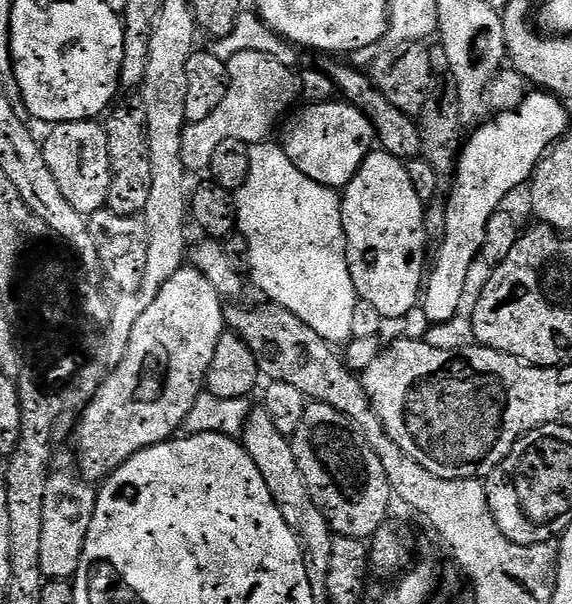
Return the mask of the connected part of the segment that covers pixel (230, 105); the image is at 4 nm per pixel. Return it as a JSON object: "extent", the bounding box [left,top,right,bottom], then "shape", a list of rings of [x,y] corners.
{"extent":[181,51,298,171],"shape":[[[245,51],[235,55],[227,65],[229,87],[227,96],[223,96],[223,104],[219,104],[219,108],[215,108],[215,112],[211,112],[207,120],[188,123],[183,132],[181,159],[186,171],[208,171],[211,156],[215,156],[215,148],[219,148],[223,140],[243,140],[250,144],[266,141],[270,137],[269,133],[273,129],[274,133],[282,119],[298,105],[298,75],[279,60],[264,55],[263,52]]]}

